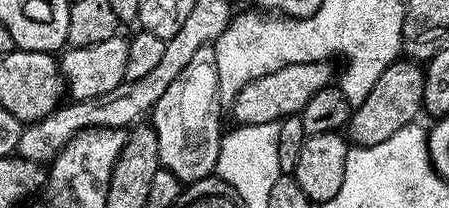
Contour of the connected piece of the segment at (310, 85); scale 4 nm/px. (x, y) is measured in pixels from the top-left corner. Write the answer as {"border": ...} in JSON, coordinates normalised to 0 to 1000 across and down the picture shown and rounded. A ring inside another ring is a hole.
{"border":[[[726,298],[704,308],[644,308],[624,337],[606,337],[606,356],[588,356],[566,389],[552,394],[530,452],[517,505],[521,558],[532,601],[606,591],[630,582],[639,558],[673,543],[686,510],[686,471],[704,452],[704,433],[728,418],[735,385],[737,313]]]}

